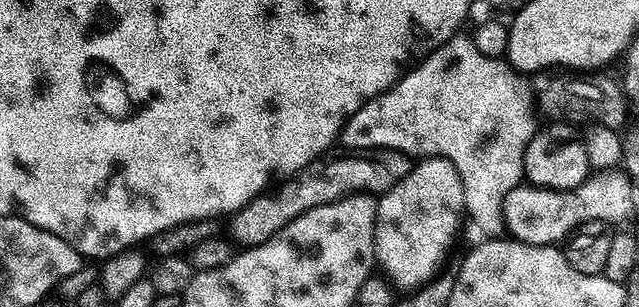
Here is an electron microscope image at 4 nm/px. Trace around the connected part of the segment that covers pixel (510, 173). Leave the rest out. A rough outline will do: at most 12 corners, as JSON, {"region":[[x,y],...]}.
{"region":[[449,37],[346,118],[350,151],[443,157],[503,232],[527,78]]}

